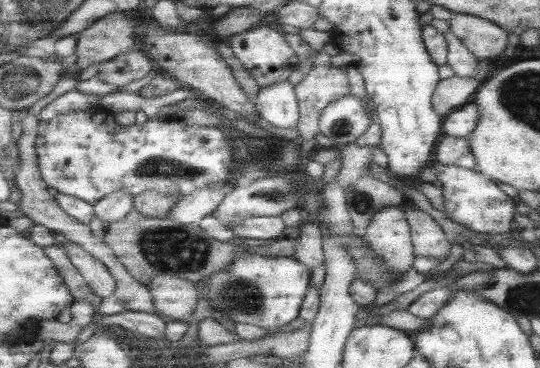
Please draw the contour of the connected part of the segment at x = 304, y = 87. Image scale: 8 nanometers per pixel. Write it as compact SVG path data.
M313 64L313 69L307 76L294 86L296 98L298 101L298 111L300 114L299 122L295 129L299 131L298 141L301 148L305 148L306 154L314 153L317 150L315 135L318 132L319 115L322 114L322 108L333 103L339 98L350 95L349 80L346 68L330 67L329 64Z

